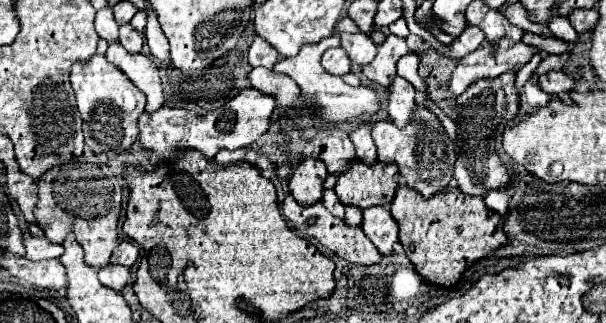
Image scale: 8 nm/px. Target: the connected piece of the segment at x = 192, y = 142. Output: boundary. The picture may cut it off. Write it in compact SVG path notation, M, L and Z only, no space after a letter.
M248 87L242 89L236 97L226 101L222 107L206 113L204 117L198 117L192 111L186 109L172 109L172 107L162 107L156 113L142 113L138 119L140 127L140 143L154 151L156 157L168 159L172 157L174 151L178 149L198 149L202 151L208 159L212 159L218 149L238 149L238 147L248 147L254 143L272 123L272 111L276 107L276 97L258 93L256 89Z

